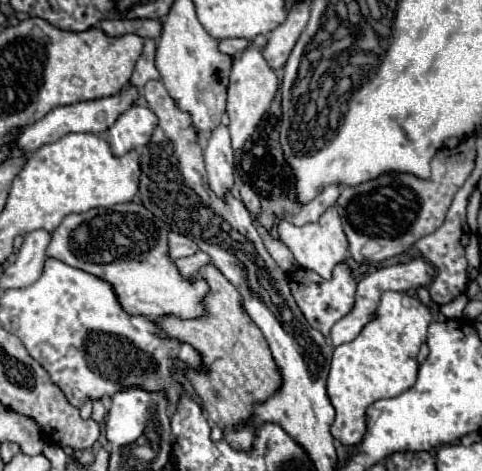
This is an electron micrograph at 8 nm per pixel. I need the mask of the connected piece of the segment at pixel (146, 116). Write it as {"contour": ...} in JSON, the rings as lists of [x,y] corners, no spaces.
{"contour":[[[133,105],[109,129],[109,145],[113,155],[121,157],[127,151],[145,145],[151,139],[155,127],[157,115],[149,107]]]}

